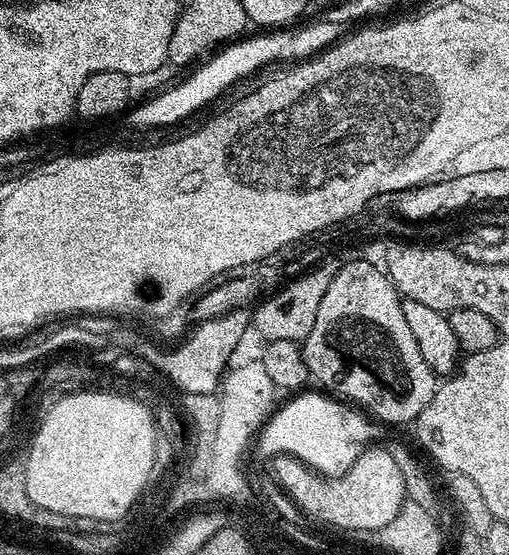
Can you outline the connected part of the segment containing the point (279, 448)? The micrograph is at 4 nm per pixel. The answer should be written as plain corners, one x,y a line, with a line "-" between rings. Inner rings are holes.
309,392
287,399
290,401
283,408
281,405
269,417
268,423
257,437
256,448
258,444
259,450
267,458
273,458
279,454
294,456
314,471
322,473
323,476
339,476
350,469
352,462
356,462
358,455
365,452
371,443
369,424
371,421
361,411
329,395
317,396
316,393
-
306,394
307,396
302,396

